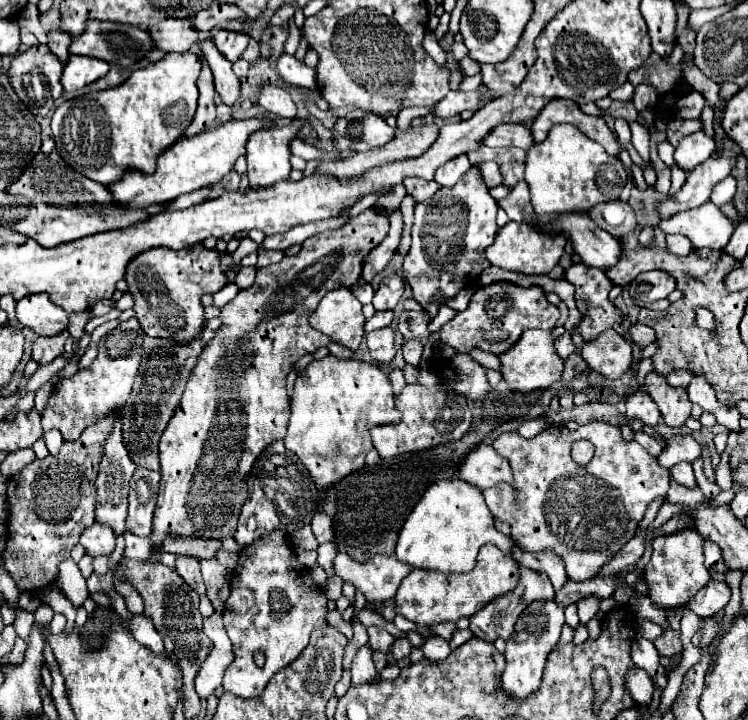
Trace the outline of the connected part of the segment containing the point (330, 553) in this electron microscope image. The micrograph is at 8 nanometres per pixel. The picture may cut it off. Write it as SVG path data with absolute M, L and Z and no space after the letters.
M320 545L318 547L318 565L328 573L328 577L334 575L334 569L332 569L334 555L336 555L336 545Z

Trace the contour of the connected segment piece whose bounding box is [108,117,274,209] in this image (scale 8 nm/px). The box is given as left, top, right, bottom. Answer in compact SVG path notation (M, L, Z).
M252 117L252 119L240 119L240 121L230 119L228 123L224 123L216 129L208 129L198 135L184 137L184 139L180 139L180 143L174 143L168 151L164 151L164 155L160 155L154 175L140 175L140 171L132 171L132 173L124 175L124 179L120 183L114 183L108 189L112 191L112 195L118 203L122 203L126 207L136 207L136 209L144 209L154 203L174 201L176 197L180 197L184 193L192 193L200 187L218 183L226 173L232 171L236 159L246 155L248 137L252 133L256 133L260 129L268 129L268 127L274 127L270 117Z

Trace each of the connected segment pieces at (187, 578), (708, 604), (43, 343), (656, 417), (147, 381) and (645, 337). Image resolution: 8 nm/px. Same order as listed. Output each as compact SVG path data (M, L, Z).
M178 557L178 559L176 559L176 573L178 573L178 575L182 577L182 581L184 581L186 585L190 585L200 597L206 595L206 587L204 587L204 583L202 583L198 559Z
M710 581L704 589L700 589L690 601L688 609L700 617L712 617L730 601L730 587L724 581Z
M68 331L52 337L52 339L44 339L44 337L38 337L34 341L34 347L32 347L32 359L38 363L38 365L48 365L52 363L56 357L64 355L64 343L68 339Z
M636 391L630 397L626 397L628 407L628 419L638 419L642 425L658 425L660 423L660 411L656 411L656 403L648 399L646 391Z
M144 337L144 357L142 357L130 399L124 405L124 419L122 419L124 445L130 453L130 459L136 463L136 467L160 471L158 441L182 399L188 375L192 367L196 365L200 351L202 351L200 337L188 345L176 345L176 343L168 343L166 339Z
M640 323L630 325L628 335L630 335L632 343L636 343L638 347L646 347L646 345L650 345L654 341L654 329L650 329L648 325L640 325Z

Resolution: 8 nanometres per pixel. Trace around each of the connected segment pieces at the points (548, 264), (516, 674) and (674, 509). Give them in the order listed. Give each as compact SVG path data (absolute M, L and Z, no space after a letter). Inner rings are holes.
M510 221L506 227L498 229L494 245L488 247L488 251L486 251L486 259L492 265L508 269L508 271L518 271L518 273L526 273L526 275L548 275L558 265L558 261L564 253L564 247L566 247L564 235L558 235L556 239L552 239L550 235L536 233L536 229L528 223Z
M534 601L524 609L520 619L516 621L514 635L506 641L506 669L502 675L502 685L512 699L526 699L540 687L546 659L558 643L562 625L564 607L556 601Z
M665 501L656 515L656 519L651 523L651 527L658 528L660 525L666 523L673 516L680 514L681 510L684 509L680 504L672 504Z

